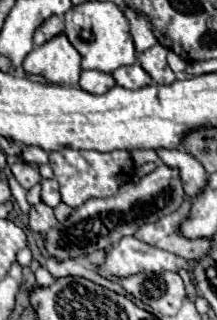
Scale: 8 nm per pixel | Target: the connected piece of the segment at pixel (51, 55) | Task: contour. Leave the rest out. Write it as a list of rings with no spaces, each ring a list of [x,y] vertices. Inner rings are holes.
[[[64,33],[52,37],[40,47],[34,47],[22,65],[24,73],[42,75],[50,83],[78,85],[80,79],[80,55],[74,51]]]

